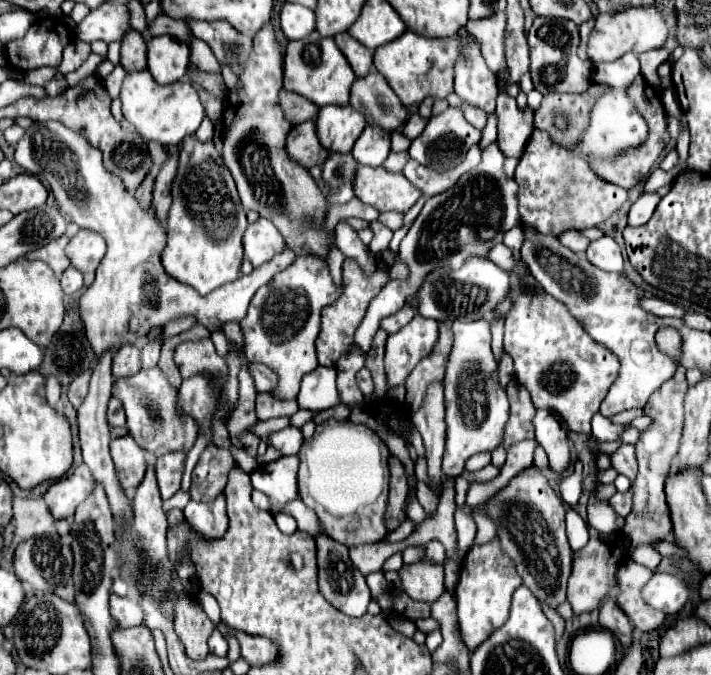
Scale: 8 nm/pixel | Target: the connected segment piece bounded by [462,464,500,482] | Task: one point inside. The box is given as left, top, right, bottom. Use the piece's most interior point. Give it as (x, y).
(485, 474)

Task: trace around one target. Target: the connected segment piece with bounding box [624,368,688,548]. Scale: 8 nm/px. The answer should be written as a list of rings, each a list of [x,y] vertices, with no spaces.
[[[680,368],[674,378],[670,378],[656,394],[646,404],[646,414],[654,418],[654,426],[644,430],[640,434],[640,440],[636,442],[636,454],[638,454],[638,476],[634,480],[634,496],[640,502],[636,510],[626,518],[624,534],[626,534],[626,544],[638,546],[638,544],[650,544],[656,540],[662,540],[666,534],[672,534],[672,522],[670,522],[670,512],[666,504],[666,494],[664,494],[664,482],[668,478],[670,462],[678,452],[680,436],[682,436],[682,424],[684,424],[684,394],[688,390],[684,370]]]

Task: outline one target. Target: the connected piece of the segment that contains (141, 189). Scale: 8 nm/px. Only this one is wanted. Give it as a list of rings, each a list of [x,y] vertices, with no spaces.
[[[148,174],[148,178],[144,178],[144,182],[136,188],[136,198],[146,206],[152,202],[152,190],[154,190],[154,176]]]

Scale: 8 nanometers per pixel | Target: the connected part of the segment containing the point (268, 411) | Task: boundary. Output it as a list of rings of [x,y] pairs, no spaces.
[[[260,392],[256,398],[256,414],[260,420],[270,420],[270,418],[280,418],[280,416],[292,416],[298,410],[296,400],[280,402],[274,400],[272,396]]]

